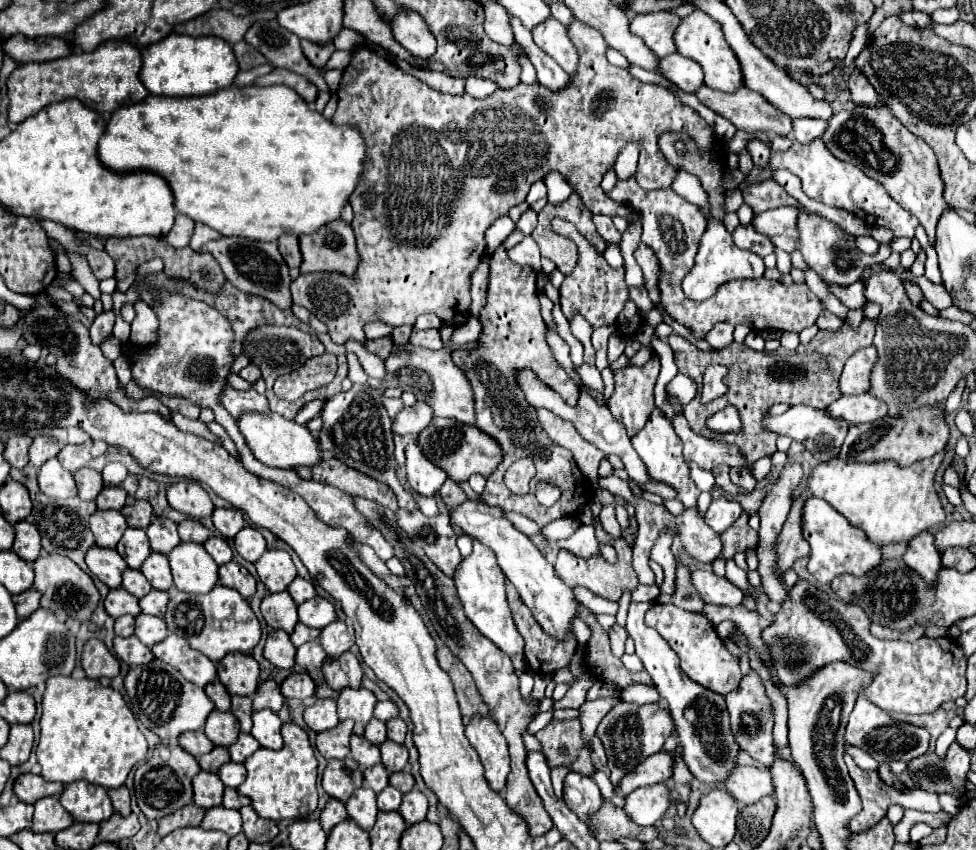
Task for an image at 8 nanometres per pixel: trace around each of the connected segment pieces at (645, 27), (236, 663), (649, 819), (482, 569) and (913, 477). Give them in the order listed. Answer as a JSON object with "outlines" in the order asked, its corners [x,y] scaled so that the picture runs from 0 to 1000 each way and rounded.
{"outlines":[[[[672,14],[672,16],[652,16],[645,21],[645,38],[656,42],[660,52],[674,66],[684,66],[693,61],[691,54],[691,35],[697,28],[697,21],[686,14]]],[[[232,769],[221,788],[225,802],[234,809],[236,816],[258,819],[264,809],[264,779],[254,769]]],[[[680,922],[660,925],[641,936],[639,955],[645,960],[650,969],[668,972],[674,967],[686,948],[686,934]]],[[[484,635],[484,638],[486,638],[484,652],[471,661],[471,668],[467,668],[463,678],[467,694],[469,694],[469,704],[475,713],[475,722],[500,753],[504,753],[520,772],[535,769],[537,751],[529,741],[529,734],[525,729],[525,722],[518,708],[518,678],[514,668],[510,666],[506,649],[500,642],[492,640],[490,635]]],[[[967,532],[957,534],[955,539],[947,539],[930,551],[922,551],[916,544],[863,544],[859,539],[852,539],[848,544],[842,544],[834,548],[828,574],[832,584],[838,584],[846,588],[857,602],[861,602],[873,619],[887,626],[889,635],[898,640],[912,640],[912,638],[930,638],[934,631],[953,624],[957,619],[963,619],[969,609],[965,593],[961,588],[961,581],[957,576],[957,558],[963,551],[967,539]]]]}

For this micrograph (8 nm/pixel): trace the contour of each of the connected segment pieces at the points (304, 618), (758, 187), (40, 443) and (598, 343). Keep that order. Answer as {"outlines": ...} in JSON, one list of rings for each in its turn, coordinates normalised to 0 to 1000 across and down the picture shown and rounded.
{"outlines":[[[[324,701],[305,713],[305,727],[318,739],[332,739],[344,729],[344,718],[338,706]]],[[[793,212],[766,216],[766,221],[762,224],[762,235],[770,242],[773,249],[783,249],[785,245],[793,245],[793,240],[814,242],[820,247],[820,240],[811,231],[807,231],[803,221],[799,221]]],[[[39,513],[35,515],[33,525],[31,525],[31,544],[41,551],[47,541],[59,536],[61,532],[61,525],[59,525],[59,518],[53,515],[53,513]]],[[[632,380],[629,384],[617,384],[613,388],[609,388],[607,393],[607,405],[609,405],[609,411],[611,413],[611,425],[610,429],[613,435],[619,435],[623,433],[623,421],[622,421],[622,407],[625,393],[633,388]]]]}

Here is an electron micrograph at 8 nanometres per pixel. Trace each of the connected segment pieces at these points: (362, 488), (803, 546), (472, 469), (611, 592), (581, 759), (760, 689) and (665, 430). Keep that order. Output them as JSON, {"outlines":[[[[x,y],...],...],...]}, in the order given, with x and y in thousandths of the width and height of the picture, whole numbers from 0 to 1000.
{"outlines":[[[[344,539],[328,541],[328,546],[301,551],[301,553],[305,555],[305,560],[311,560],[311,565],[324,565],[324,567],[340,569],[340,572],[348,574],[350,579],[383,588],[383,591],[387,591],[400,600],[408,598],[406,584],[402,581],[402,576],[395,569],[391,569],[379,560],[371,560],[371,555],[367,555],[363,551],[355,551],[355,546],[350,546]]],[[[828,581],[816,586],[807,612],[803,614],[803,621],[795,635],[795,673],[805,673],[818,656],[824,656],[830,652],[828,638],[822,633],[822,624],[820,624],[820,602],[824,595],[824,586],[828,586]]],[[[445,492],[443,499],[428,511],[428,522],[434,536],[439,536],[443,546],[453,551],[459,558],[459,562],[463,562],[465,567],[475,567],[484,558],[502,560],[514,541],[512,525],[508,522],[506,515],[492,508],[488,501],[477,501],[459,492]]],[[[631,635],[629,640],[631,649],[633,649],[633,661],[631,664],[623,664],[619,656],[592,656],[592,654],[586,654],[584,649],[572,649],[572,656],[570,656],[570,678],[582,687],[582,692],[590,692],[590,689],[598,689],[602,692],[605,696],[609,696],[611,701],[615,704],[621,704],[621,706],[633,706],[639,696],[639,692],[645,692],[650,694],[656,685],[652,682],[652,673],[648,668],[648,647],[643,645],[643,640],[639,635]]],[[[566,847],[557,859],[549,864],[555,873],[555,885],[561,892],[564,904],[584,901],[586,906],[605,913],[609,908],[607,885],[598,878],[594,866],[594,847]]],[[[768,791],[766,795],[762,795],[756,812],[752,812],[744,819],[744,833],[746,833],[746,840],[748,840],[748,852],[750,852],[750,861],[754,866],[756,880],[766,885],[781,901],[789,904],[795,894],[793,892],[793,875],[791,875],[793,840],[791,840],[789,824],[787,824],[787,819],[783,814],[783,807],[781,807],[775,791]]],[[[672,480],[666,489],[666,494],[662,496],[662,501],[658,504],[658,508],[654,508],[650,515],[648,515],[648,525],[650,529],[654,532],[654,536],[658,539],[658,544],[662,546],[664,551],[664,560],[672,567],[680,567],[684,572],[689,572],[693,579],[695,579],[695,586],[699,588],[701,595],[711,595],[715,584],[717,584],[717,576],[713,574],[713,569],[709,567],[707,562],[707,553],[699,539],[699,522],[697,522],[697,515],[695,511],[691,508],[686,494],[680,492],[680,487]]]]}

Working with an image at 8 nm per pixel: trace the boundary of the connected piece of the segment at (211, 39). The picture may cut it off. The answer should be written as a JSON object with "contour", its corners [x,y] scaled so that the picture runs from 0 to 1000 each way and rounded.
{"contour":[[[172,40],[168,47],[145,59],[143,94],[154,111],[162,113],[211,113],[225,104],[234,104],[244,87],[244,75],[238,56],[223,42],[193,42]]]}

